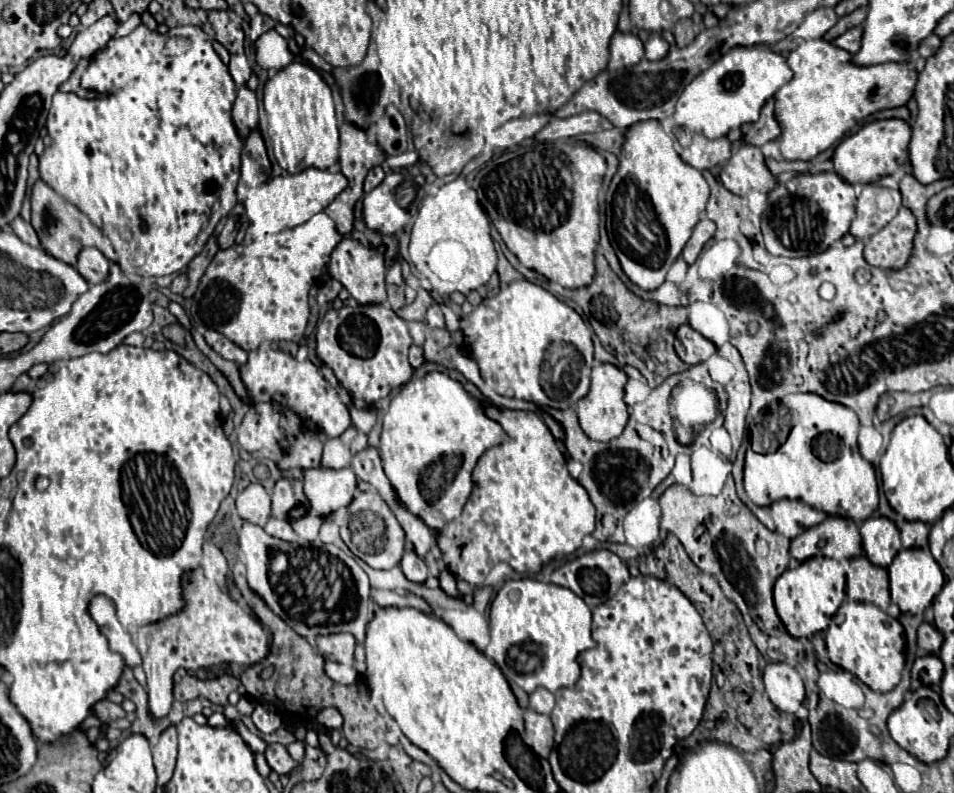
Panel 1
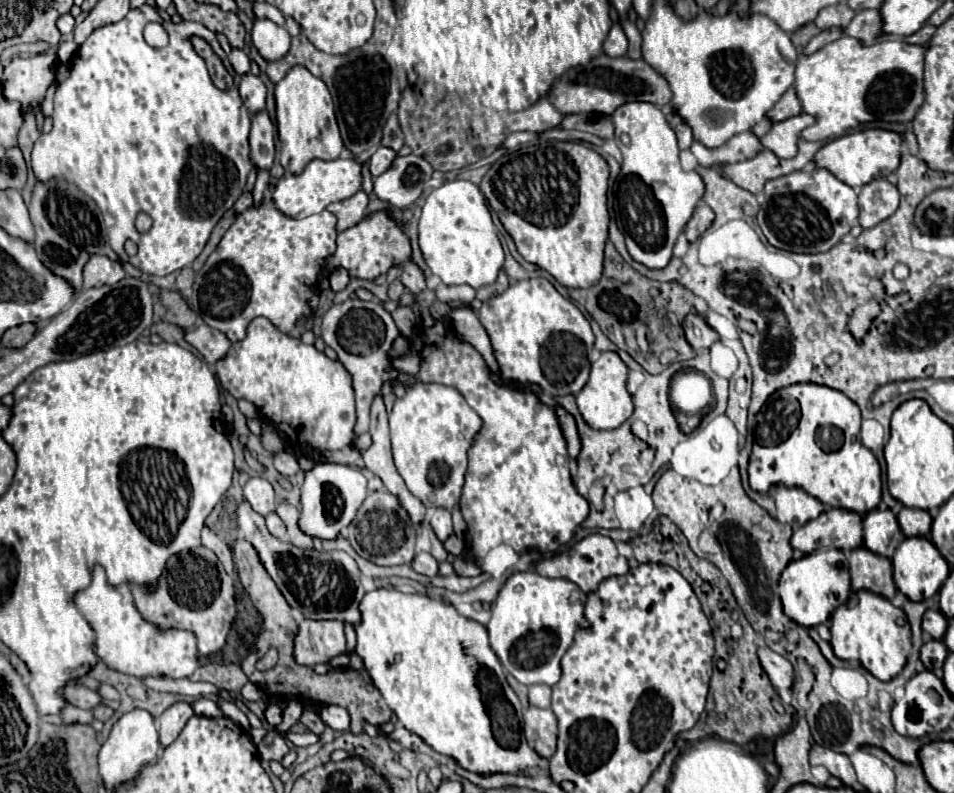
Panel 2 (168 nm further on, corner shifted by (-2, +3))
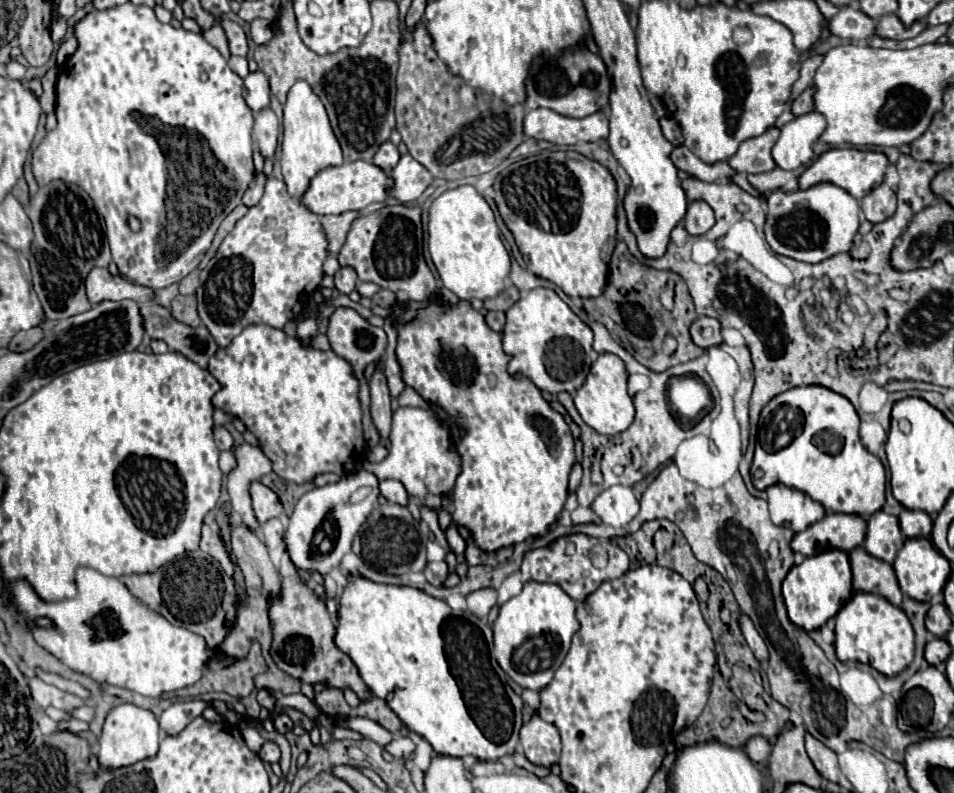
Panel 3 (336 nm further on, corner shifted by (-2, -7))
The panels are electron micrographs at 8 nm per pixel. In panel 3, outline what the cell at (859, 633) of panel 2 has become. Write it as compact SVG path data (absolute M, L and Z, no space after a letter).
M855 592L849 604L845 604L845 608L841 608L841 612L835 616L835 620L835 650L839 660L871 664L885 676L897 676L911 664L915 648L913 626L907 614L883 596Z

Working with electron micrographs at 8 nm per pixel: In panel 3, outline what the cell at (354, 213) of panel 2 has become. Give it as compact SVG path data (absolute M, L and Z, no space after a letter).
M343 212L343 214L337 214L337 216L323 216L321 218L321 226L323 226L323 232L327 236L329 254L339 254L341 246L345 244L351 222L357 216L359 216L359 212Z

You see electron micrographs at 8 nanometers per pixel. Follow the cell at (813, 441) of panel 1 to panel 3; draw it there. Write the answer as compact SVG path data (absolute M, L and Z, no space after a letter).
M797 386L777 394L761 412L759 434L755 446L755 458L751 464L751 478L755 488L765 490L773 484L785 484L809 494L815 502L823 504L831 512L859 514L869 518L885 504L885 468L877 456L873 456L859 440L859 416L845 396L825 386Z

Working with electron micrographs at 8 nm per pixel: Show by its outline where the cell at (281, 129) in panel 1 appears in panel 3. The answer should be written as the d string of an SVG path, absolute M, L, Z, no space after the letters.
M303 80L293 84L293 88L287 94L285 112L283 112L283 144L281 144L281 168L283 168L283 180L289 188L289 194L293 198L301 198L311 178L329 166L339 166L343 162L341 146L331 130L325 106L317 98L317 94L311 90L311 86Z

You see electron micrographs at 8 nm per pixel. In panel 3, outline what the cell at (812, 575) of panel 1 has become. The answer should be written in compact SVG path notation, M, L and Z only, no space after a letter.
M837 548L805 558L799 566L793 566L783 580L785 610L789 612L791 622L807 632L821 628L829 618L833 618L843 608L843 604L851 596L853 584L851 584L849 556Z

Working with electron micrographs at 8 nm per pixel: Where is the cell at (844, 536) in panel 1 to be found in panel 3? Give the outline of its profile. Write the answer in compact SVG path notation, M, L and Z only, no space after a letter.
M827 514L791 540L793 552L815 556L829 548L851 552L865 540L865 520L857 514Z

